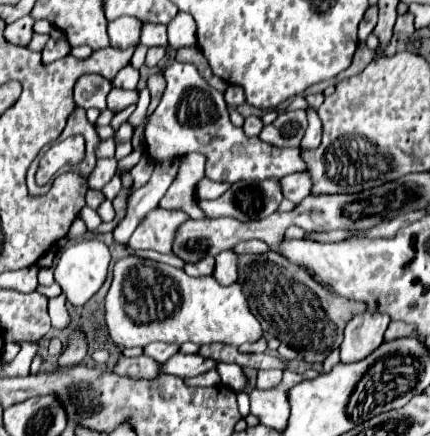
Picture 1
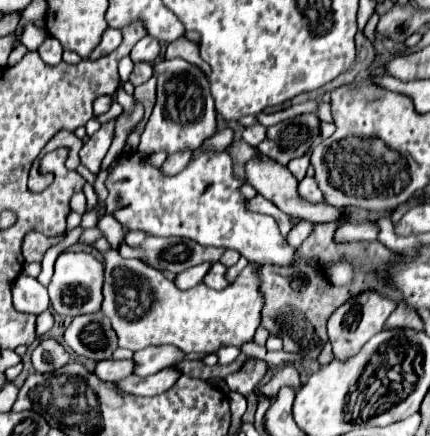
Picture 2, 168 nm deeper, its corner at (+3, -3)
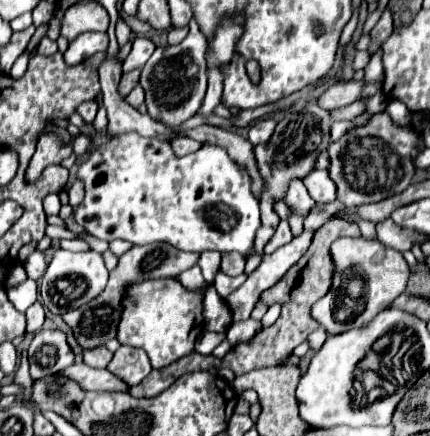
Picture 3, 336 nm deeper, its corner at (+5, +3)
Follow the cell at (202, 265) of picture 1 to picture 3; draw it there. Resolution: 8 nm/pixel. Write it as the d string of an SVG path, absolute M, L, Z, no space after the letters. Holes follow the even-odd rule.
M218 272L216 274L216 280L214 280L214 286L216 286L216 290L218 290L218 294L222 298L228 298L228 294L232 294L232 290L236 290L244 280L246 280L246 274L240 274L236 278L230 278L230 276Z

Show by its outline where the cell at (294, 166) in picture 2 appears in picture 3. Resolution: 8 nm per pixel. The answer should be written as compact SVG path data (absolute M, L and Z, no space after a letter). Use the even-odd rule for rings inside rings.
M292 180L290 182L290 190L286 194L286 206L296 210L296 214L304 214L304 218L308 216L308 212L316 206L316 202L312 202L306 186L300 180Z

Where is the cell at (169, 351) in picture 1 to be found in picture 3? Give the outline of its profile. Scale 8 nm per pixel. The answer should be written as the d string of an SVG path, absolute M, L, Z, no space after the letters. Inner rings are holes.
M120 346L114 352L112 362L106 366L106 370L116 374L126 384L134 386L134 384L140 384L150 374L152 368L144 350L132 348L132 346Z

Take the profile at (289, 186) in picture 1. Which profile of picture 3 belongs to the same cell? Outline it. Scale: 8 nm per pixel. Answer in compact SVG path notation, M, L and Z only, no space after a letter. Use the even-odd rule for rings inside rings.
M314 170L306 180L304 186L308 188L314 202L334 202L336 200L336 184L328 176L328 170Z

